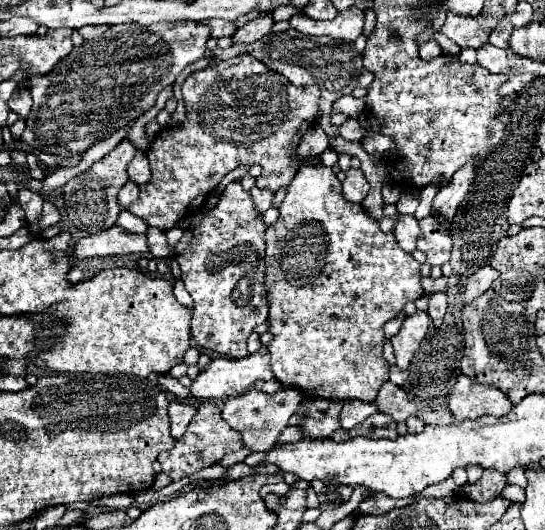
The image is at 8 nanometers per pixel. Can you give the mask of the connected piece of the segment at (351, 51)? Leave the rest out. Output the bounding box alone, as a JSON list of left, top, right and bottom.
[223,30,363,136]

